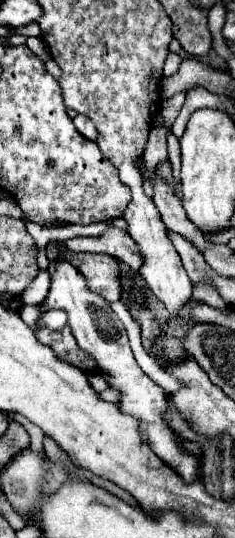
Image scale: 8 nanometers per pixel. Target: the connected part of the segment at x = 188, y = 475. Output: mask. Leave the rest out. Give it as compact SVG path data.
M64 260L58 262L50 262L48 266L50 278L52 278L52 286L50 292L46 296L46 300L42 304L27 305L23 304L20 308L20 316L22 320L34 328L38 314L42 312L42 308L60 308L64 312L68 312L68 326L72 328L72 334L78 342L78 346L82 350L86 350L88 354L92 354L92 358L98 362L98 368L104 376L104 380L110 384L110 388L120 390L120 410L138 418L140 420L140 430L142 430L142 438L154 448L154 452L164 460L170 462L170 466L186 480L192 482L198 476L198 468L200 462L196 460L194 454L186 454L182 448L182 438L168 426L168 422L164 420L164 412L166 412L166 394L160 386L156 386L136 364L134 354L130 350L130 342L124 330L124 324L120 322L120 318L110 310L110 306L106 304L106 300L102 300L98 294L90 292L86 288L84 276L70 266Z

